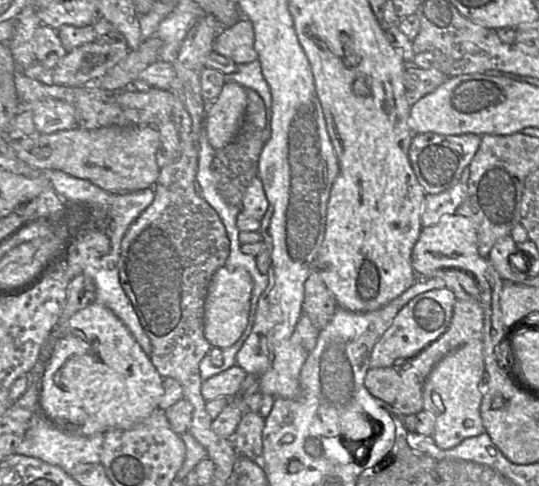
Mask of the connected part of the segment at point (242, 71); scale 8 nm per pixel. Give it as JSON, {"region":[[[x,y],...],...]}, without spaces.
{"region":[[[259,59],[250,63],[238,64],[234,73],[226,76],[226,81],[237,82],[245,88],[255,90],[263,99],[266,108],[266,127],[264,133],[272,134],[272,94],[266,82]]]}

